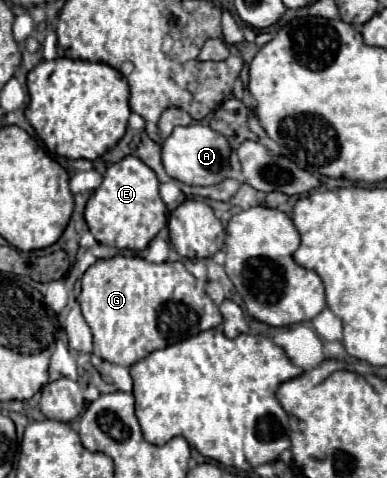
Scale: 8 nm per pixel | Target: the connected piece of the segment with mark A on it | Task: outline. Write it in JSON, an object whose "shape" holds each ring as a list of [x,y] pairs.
{"shape":[[[201,123],[177,127],[163,141],[163,149],[161,149],[161,159],[167,175],[187,185],[215,185],[231,177],[229,155],[231,155],[231,147],[227,139],[221,133],[215,133],[209,125],[201,125]]]}

